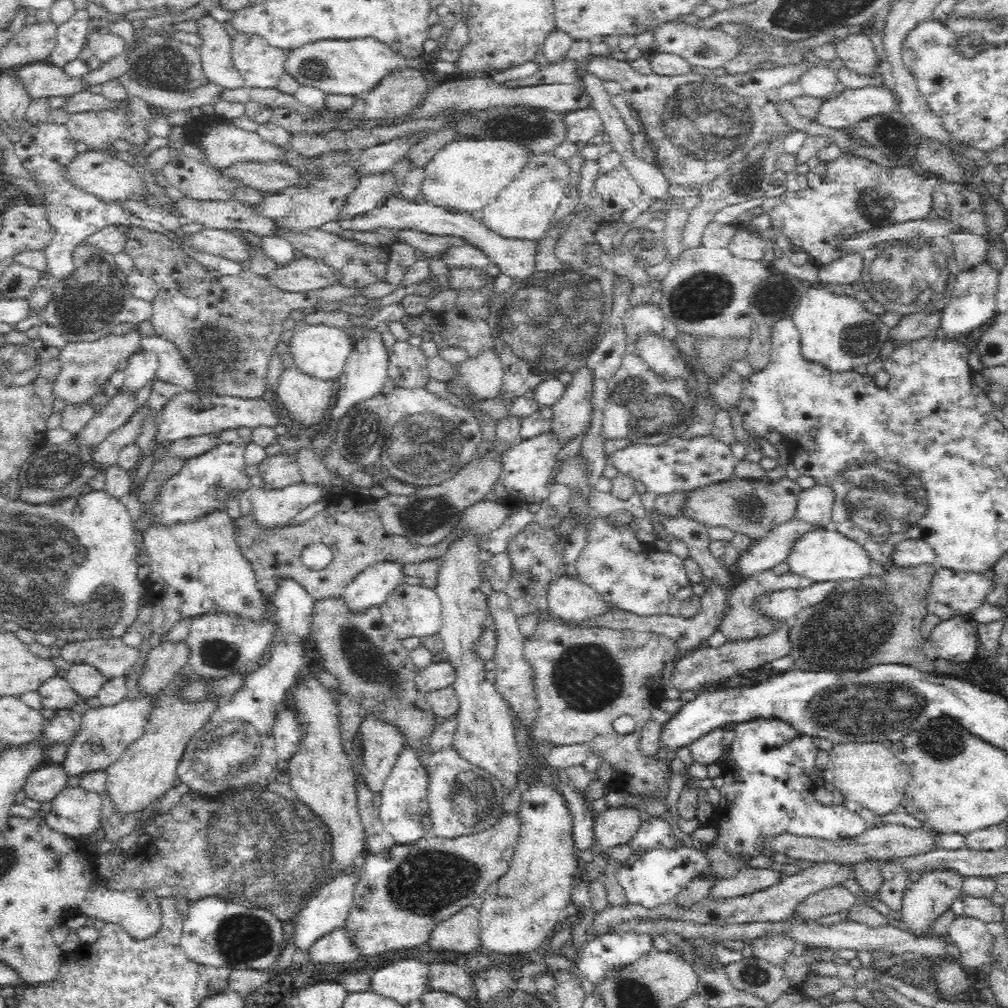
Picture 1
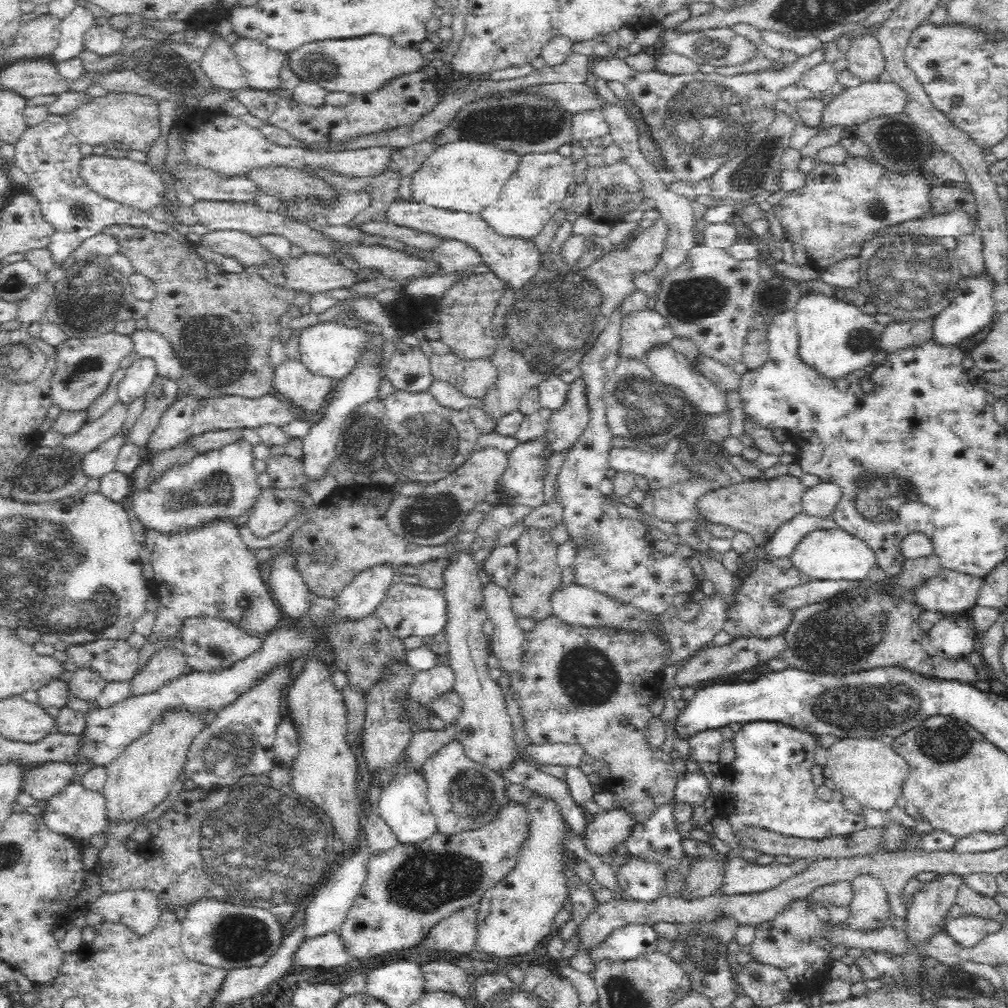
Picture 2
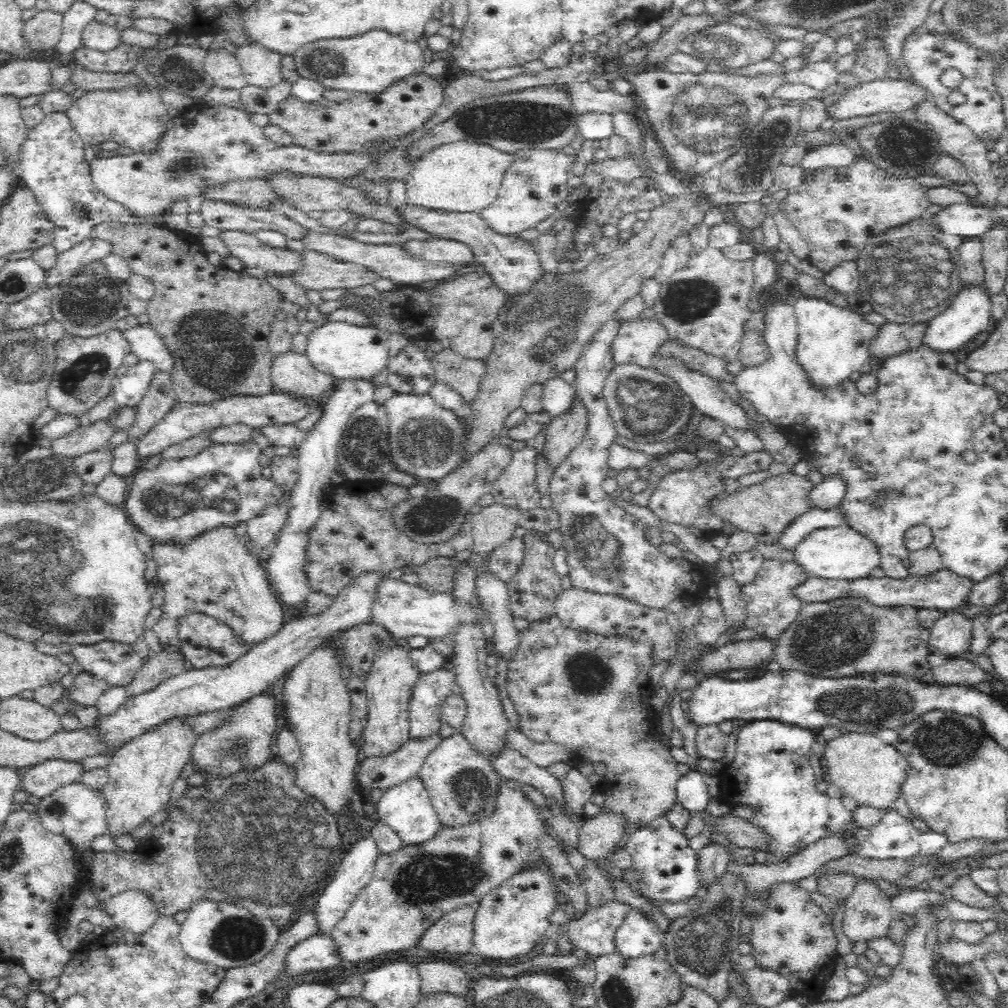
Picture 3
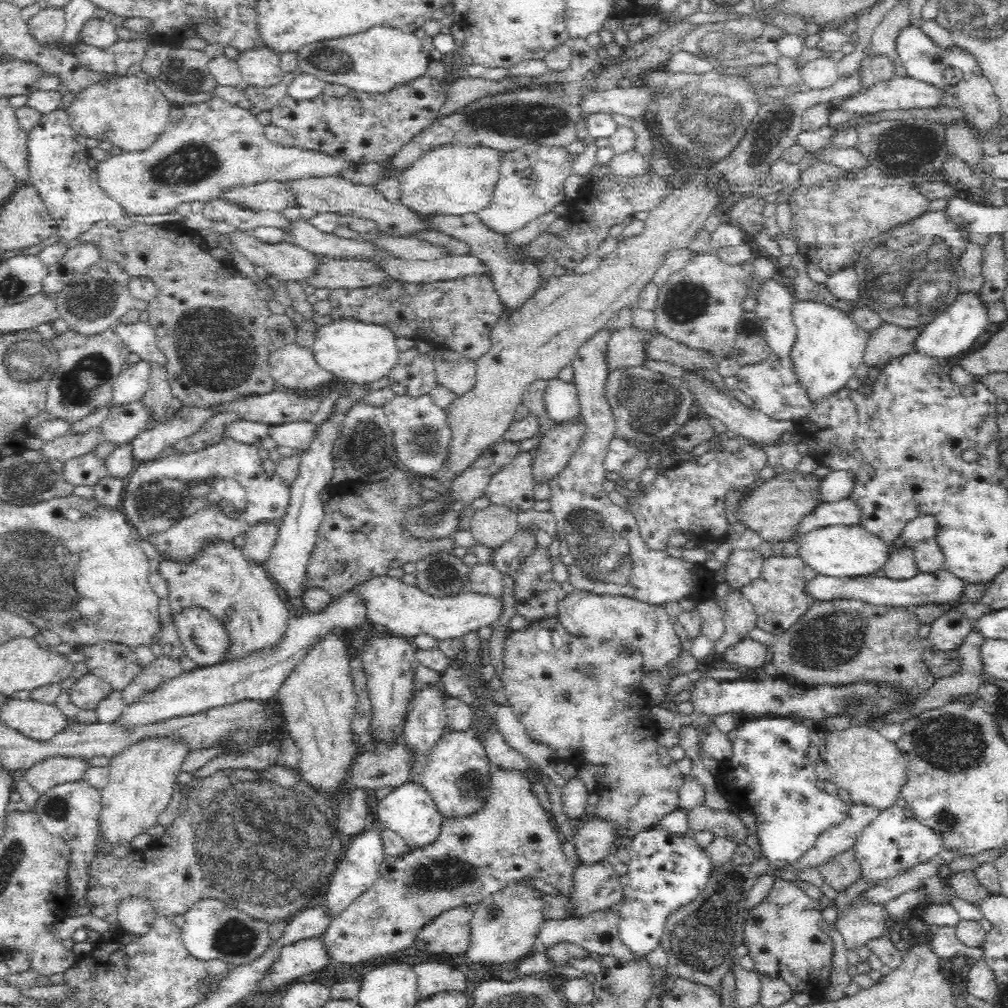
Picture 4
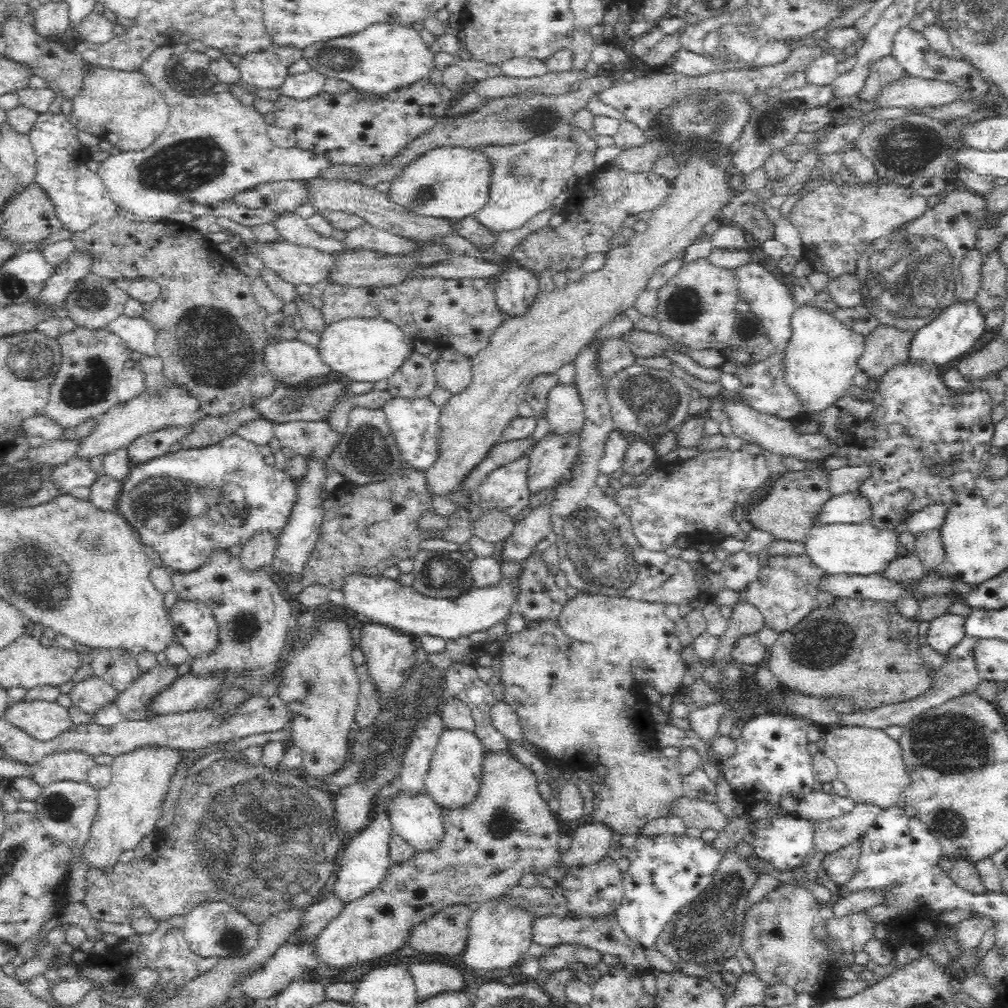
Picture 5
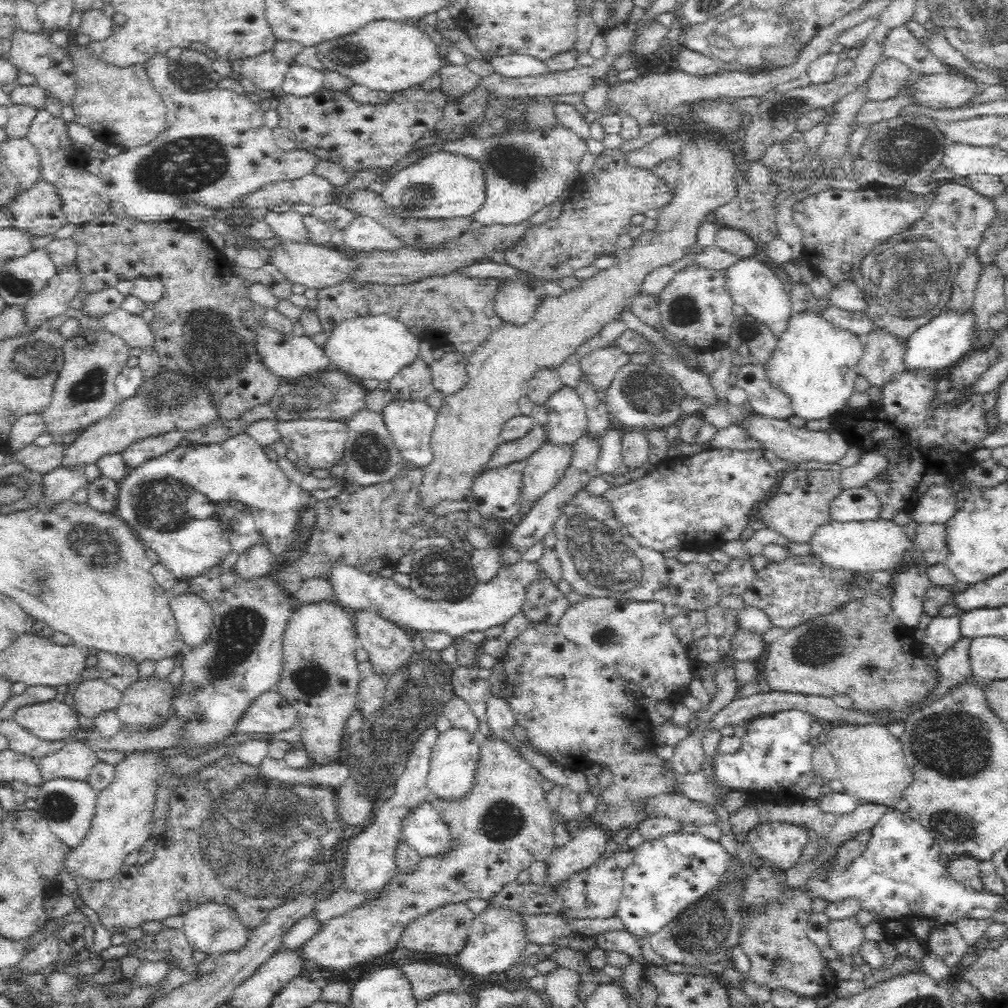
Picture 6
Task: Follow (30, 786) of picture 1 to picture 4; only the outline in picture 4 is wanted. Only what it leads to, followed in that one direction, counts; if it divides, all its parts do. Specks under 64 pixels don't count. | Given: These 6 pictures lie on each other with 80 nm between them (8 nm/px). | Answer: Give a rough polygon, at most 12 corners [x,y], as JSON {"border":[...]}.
{"border":[[48,756],[23,776],[42,793],[83,780],[90,767],[81,756]]}

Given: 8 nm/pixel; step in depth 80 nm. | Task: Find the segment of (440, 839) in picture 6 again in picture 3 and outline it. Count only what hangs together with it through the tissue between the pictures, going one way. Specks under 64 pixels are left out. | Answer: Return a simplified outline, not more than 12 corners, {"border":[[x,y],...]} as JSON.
{"border":[[416,776],[386,789],[380,823],[422,845],[442,822]]}

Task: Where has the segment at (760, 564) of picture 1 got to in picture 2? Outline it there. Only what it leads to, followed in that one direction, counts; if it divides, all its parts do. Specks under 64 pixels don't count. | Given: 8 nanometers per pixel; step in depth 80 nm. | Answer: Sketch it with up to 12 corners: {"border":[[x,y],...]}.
{"border":[[800,513],[785,522],[764,546],[790,556],[810,532],[837,526],[832,517]]}

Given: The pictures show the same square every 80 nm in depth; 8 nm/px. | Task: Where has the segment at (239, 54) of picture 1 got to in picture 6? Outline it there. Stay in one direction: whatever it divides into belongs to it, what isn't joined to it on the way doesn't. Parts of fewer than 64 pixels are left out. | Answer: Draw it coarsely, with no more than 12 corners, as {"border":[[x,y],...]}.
{"border":[[272,51],[241,64],[241,75],[262,90],[283,85],[289,63]]}

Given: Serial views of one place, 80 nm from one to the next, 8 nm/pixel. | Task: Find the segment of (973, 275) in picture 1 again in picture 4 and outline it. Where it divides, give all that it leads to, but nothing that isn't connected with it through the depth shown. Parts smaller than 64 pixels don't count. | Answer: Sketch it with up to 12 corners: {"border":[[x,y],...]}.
{"border":[[978,295],[920,328],[914,354],[954,363],[990,329]]}

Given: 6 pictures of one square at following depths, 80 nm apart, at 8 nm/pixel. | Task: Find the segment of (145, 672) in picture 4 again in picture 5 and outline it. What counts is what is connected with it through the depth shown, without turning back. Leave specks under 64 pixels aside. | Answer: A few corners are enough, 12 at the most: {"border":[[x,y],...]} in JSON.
{"border":[[157,664],[119,693],[125,721],[149,721],[177,666]]}

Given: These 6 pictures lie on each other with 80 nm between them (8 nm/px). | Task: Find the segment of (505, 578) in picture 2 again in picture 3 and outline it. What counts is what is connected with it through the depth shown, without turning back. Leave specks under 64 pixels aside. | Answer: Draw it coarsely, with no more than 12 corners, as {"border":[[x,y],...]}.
{"border":[[514,535],[486,555],[489,570],[508,583],[525,559],[525,537]]}

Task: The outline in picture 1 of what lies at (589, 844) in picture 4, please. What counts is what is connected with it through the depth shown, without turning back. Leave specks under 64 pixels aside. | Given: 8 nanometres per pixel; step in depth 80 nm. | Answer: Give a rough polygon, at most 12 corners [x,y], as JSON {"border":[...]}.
{"border":[[630,807],[593,820],[592,851],[626,844],[642,824]]}

